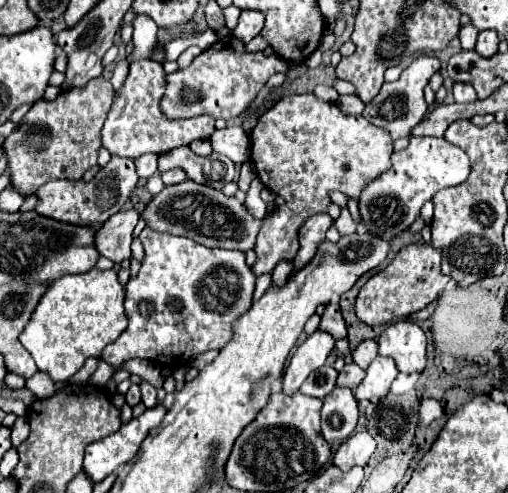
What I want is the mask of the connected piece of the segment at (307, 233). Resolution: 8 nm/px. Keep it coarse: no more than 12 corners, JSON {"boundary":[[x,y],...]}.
{"boundary":[[316,214],[300,226],[300,250],[294,270],[306,266],[332,226],[328,214]]}

